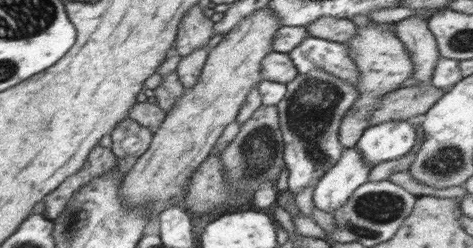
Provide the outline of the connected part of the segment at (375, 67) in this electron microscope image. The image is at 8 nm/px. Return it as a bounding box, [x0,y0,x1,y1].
[339,23,412,148]

